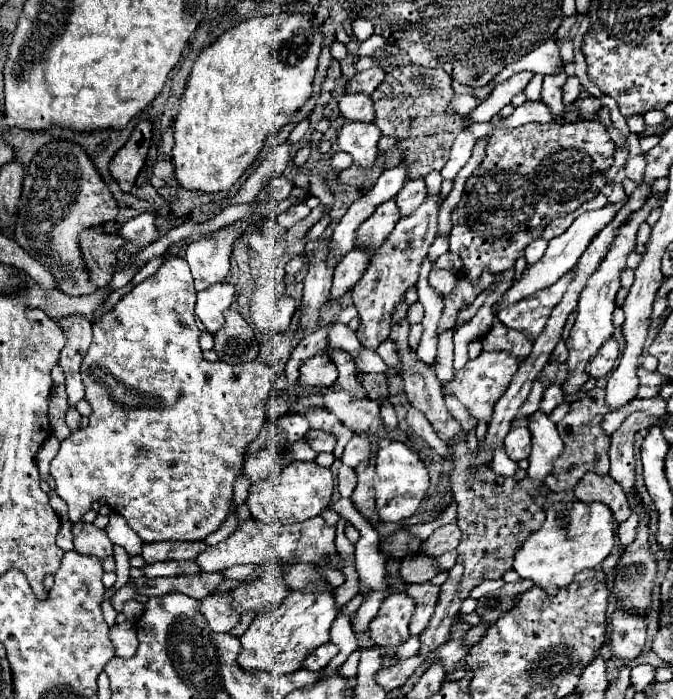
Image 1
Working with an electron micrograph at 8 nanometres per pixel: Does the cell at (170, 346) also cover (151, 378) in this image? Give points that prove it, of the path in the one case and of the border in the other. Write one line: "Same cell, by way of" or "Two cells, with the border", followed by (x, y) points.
Same cell, by way of (170, 367), (152, 370)

